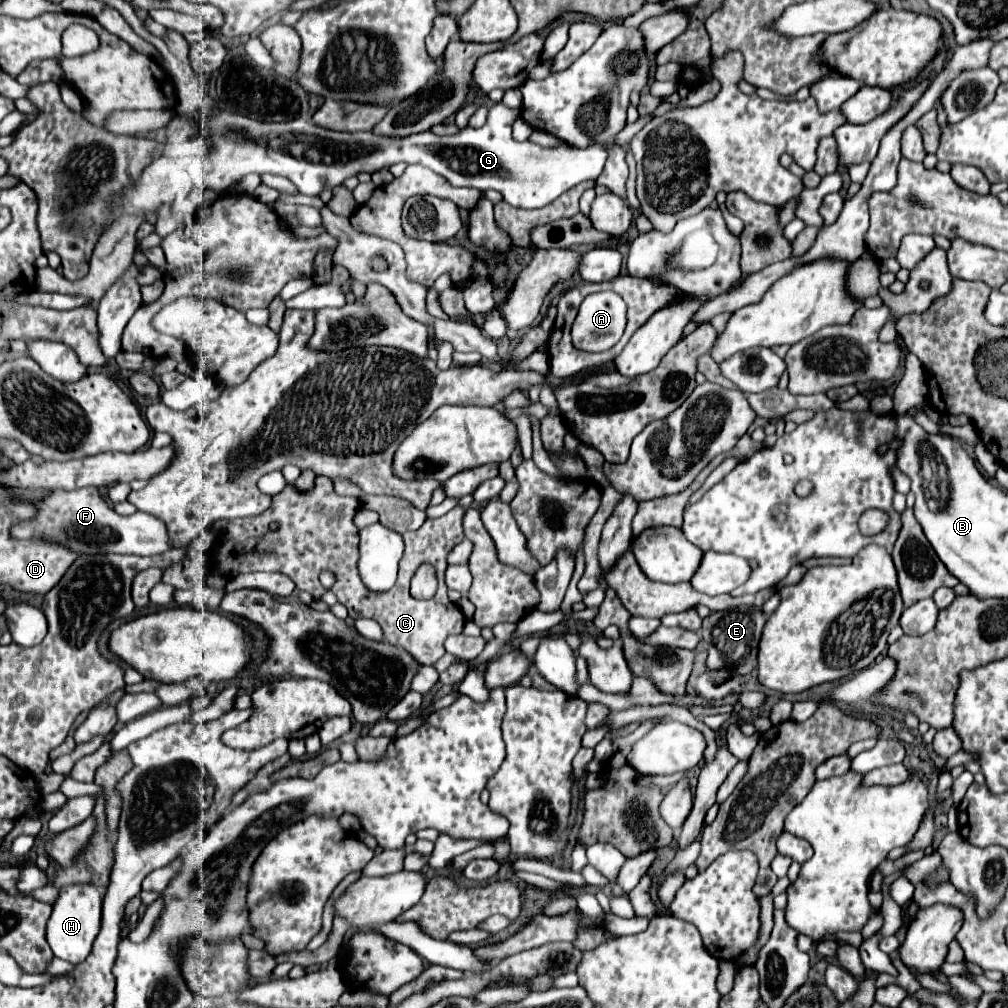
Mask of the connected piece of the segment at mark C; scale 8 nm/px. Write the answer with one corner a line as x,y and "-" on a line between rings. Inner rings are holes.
316,476
314,488
308,492
300,492
294,488
294,484
286,484
286,488
274,496
272,506
262,516
228,520
226,532
216,540
212,548
210,574
228,578
248,572
280,572
292,578
298,590
304,590
312,594
314,600
320,600
322,584
318,574
320,570
330,570
336,574
332,592
336,594
338,602
348,608
348,616
354,620
374,618
382,626
388,644
406,650
418,664
432,666
446,652
444,640
452,634
462,634
464,628
464,614
446,596
444,582
444,572
448,566
446,556
456,544
464,540
464,508
456,506
442,518
426,520
422,528
402,534
406,548
400,560
398,580
388,592
372,592
362,586
362,580
358,578
358,528
352,522
358,510
360,498
338,496
328,476
-
270,522
278,522
280,528
264,536
264,528
268,528
-
422,562
430,562
438,576
438,592
430,600
414,600
408,592
410,578

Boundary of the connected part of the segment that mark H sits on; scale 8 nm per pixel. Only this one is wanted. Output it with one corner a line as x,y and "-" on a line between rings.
76,884
76,886
62,888
46,926
46,940
54,956
68,960
72,964
84,962
92,950
94,938
100,932
100,918
102,918
102,894
98,892
96,886

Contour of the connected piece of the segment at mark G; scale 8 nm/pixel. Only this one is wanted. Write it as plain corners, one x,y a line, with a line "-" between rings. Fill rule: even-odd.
500,102
490,106
488,120
482,128
466,126
450,136
438,136
426,130
406,138
376,136
374,132
334,132
306,120
282,124
258,122
220,108
210,110
210,116
200,118
200,122
208,126
208,134
214,142
214,150
206,156
206,162
218,176
214,178
218,192
224,192
232,180
236,182
248,172
270,172
288,178
302,194
318,196
320,190
332,190
358,172
372,174
384,166
406,162
422,164
454,186
498,190
514,208
542,208
572,186
600,176
607,159
604,145
595,142
588,148
542,148
530,140
516,142
512,138
512,125
519,116
520,110
509,109

